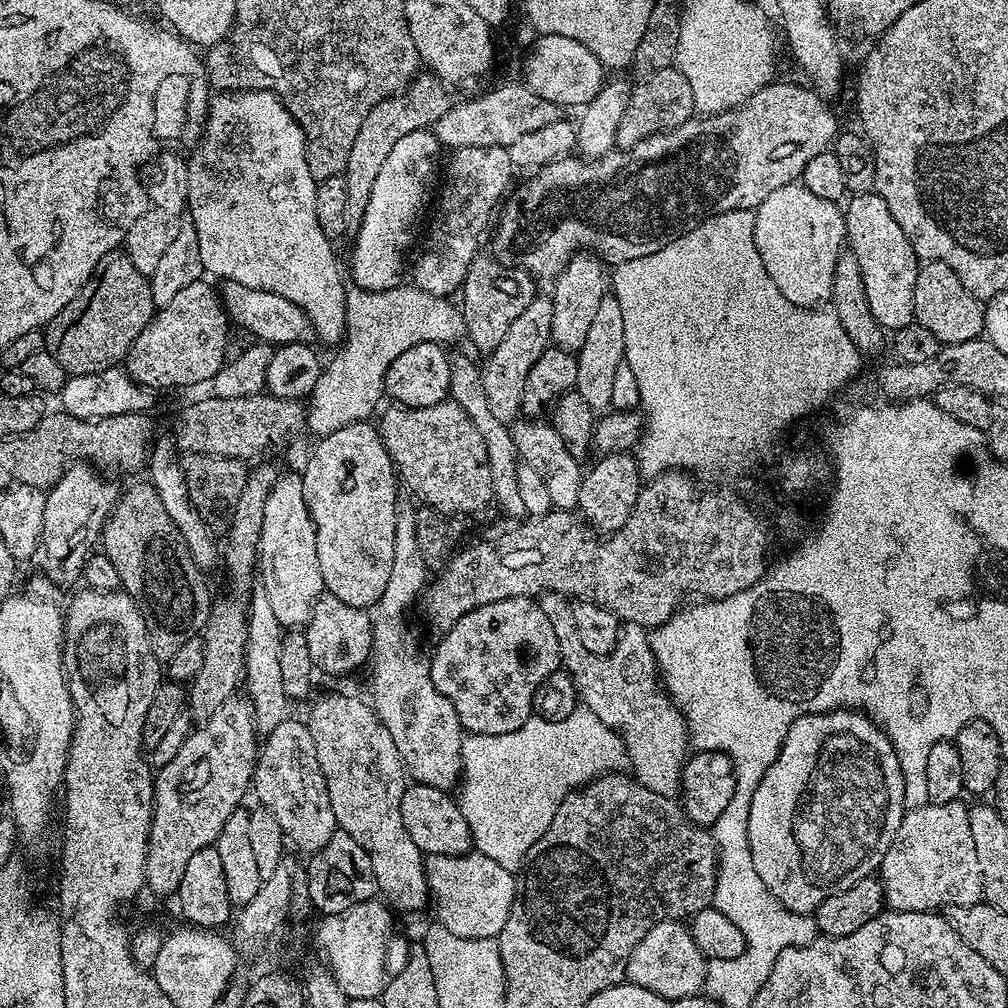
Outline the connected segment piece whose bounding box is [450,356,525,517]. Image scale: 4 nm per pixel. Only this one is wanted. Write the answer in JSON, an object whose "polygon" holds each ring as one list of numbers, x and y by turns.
{"polygon":[[455,357,452,360,450,396,458,406,462,406,462,410,466,410,470,422,474,422,474,426,478,426,478,434,482,434,482,438,486,442,486,454,492,471,492,495,495,507,500,507,508,516,523,517,525,510,522,506,522,498,518,491,518,478,516,477,518,467,516,447,512,441,509,425,498,422,498,418,494,418,494,414,490,414,490,406,486,402,486,394,480,381,480,373,481,369,478,364,475,364,470,357]]}

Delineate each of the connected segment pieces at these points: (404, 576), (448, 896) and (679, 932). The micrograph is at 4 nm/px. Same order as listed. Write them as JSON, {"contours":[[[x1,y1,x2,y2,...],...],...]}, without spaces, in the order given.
{"contours":[[[401,507,396,513,394,526,394,567,390,569,390,578,386,582,386,590,382,598,373,604,370,609,372,618,372,696,370,703,380,724,390,730,390,738,394,738,394,746,398,746,398,754,404,763,404,771,415,783,425,784,452,790,457,787,462,776,460,767,460,751,466,735,460,727,460,719,454,706,438,691,432,681,432,666,429,657,424,656,412,628,408,625,408,611,424,595,425,588,430,583,430,571,423,561,422,553,418,548,418,539,415,533,416,512,413,509]],[[471,851,460,856,432,855,425,857,424,872,427,874,429,895,432,906,436,908,437,923,443,925,447,930,466,939,488,939,499,937,499,934,509,918,510,908,516,897,518,887,515,875,498,866,484,854]],[[663,920,650,926,650,930,646,930,646,938,634,946,634,954,630,954,630,962,626,966,626,980,627,983,642,986,642,990,650,990,667,1000,681,1000,704,992,707,969,708,961,704,958,704,951,694,942,691,927,680,920]]]}

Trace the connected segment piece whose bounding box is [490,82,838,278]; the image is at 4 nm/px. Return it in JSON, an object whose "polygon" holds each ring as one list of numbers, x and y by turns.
{"polygon":[[773,82,767,84,762,90,758,90,745,104,737,104,735,108,725,108,722,112,704,114,699,118,687,120,682,122,682,126,647,136,646,139,638,141,630,149,613,150,607,152,604,156,595,158,581,158,576,154,563,156,561,160,555,160,545,164,543,168,535,169,529,175,532,177,517,190,516,194,514,192,507,199,502,213,499,215,498,223,495,225,495,228,497,227,496,237,492,240,491,255,499,264,505,264,508,268,521,268,522,271,530,273,534,278,541,278,540,276,555,278,559,276,562,269,571,262,572,257,581,250,587,250,599,256,601,261,608,266,625,264,634,258,646,258,646,254,654,254,654,250,662,250,662,246,666,246,671,240,677,240,689,228,696,227,704,220,709,220,712,216,730,210,742,210,743,208,754,210,762,201,770,198,770,194,774,194,774,190,782,190,782,186,799,181,806,170,806,162,810,162,810,158,814,158,814,154,829,151,830,145,838,135,836,116,832,113,831,106,832,104,827,99,813,91,811,87,805,86,803,88,800,84]]}

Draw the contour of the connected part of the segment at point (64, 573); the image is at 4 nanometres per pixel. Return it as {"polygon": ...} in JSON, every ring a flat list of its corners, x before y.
{"polygon":[[73,462,62,478,47,489,46,514,42,514,42,534,38,538,34,564,50,583,68,588,81,579,84,561,93,555,95,548,92,547,101,543,104,523,122,495,121,489,116,489,108,480,111,479,105,478,91,464]]}

